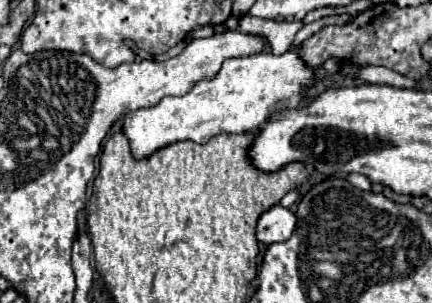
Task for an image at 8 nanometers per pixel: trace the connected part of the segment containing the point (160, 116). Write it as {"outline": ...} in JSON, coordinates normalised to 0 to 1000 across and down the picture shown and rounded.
{"outline":[[[690,158],[653,185],[588,178],[519,198],[495,257],[449,277],[426,317],[384,317],[352,356],[310,363],[287,383],[287,442],[310,528],[338,528],[370,488],[403,469],[481,469],[491,449],[532,436],[565,442],[597,429],[639,356],[681,356],[699,337],[699,290],[722,271],[722,231],[694,198]]]}

